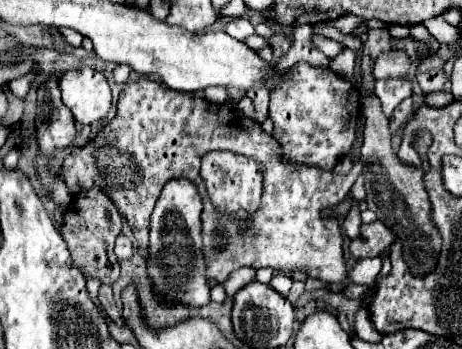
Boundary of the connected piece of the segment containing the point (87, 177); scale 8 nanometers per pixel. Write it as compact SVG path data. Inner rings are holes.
M140 76L136 82L126 82L122 86L120 98L118 98L118 108L116 116L106 122L98 136L92 138L84 146L74 146L72 152L64 158L60 166L60 178L66 182L70 196L78 196L86 190L92 190L94 186L106 188L108 198L114 202L114 206L120 210L120 214L126 218L128 226L132 228L132 234L138 242L140 256L148 260L148 228L150 228L150 202L156 202L160 196L160 190L164 184L172 178L188 178L192 180L204 200L204 212L202 212L202 254L206 260L206 278L224 282L232 270L238 270L242 266L248 268L272 268L272 270L284 270L284 272L304 272L306 276L324 280L328 284L332 282L344 282L348 276L344 256L342 256L342 236L340 236L340 226L336 220L334 208L346 198L350 192L354 180L362 172L362 162L358 160L354 168L348 174L334 174L310 166L294 168L292 164L282 162L280 156L280 146L272 138L272 134L266 134L258 122L252 118L246 118L234 104L224 102L224 104L212 104L206 98L200 96L190 96L184 92L170 90L164 82L154 82L148 76ZM208 150L232 150L236 154L250 156L258 160L264 166L264 200L260 208L254 214L246 214L238 210L234 218L226 218L226 214L220 214L204 188L204 182L198 176L198 164L204 152ZM214 228L224 230L226 238L226 248L222 252L214 250Z

